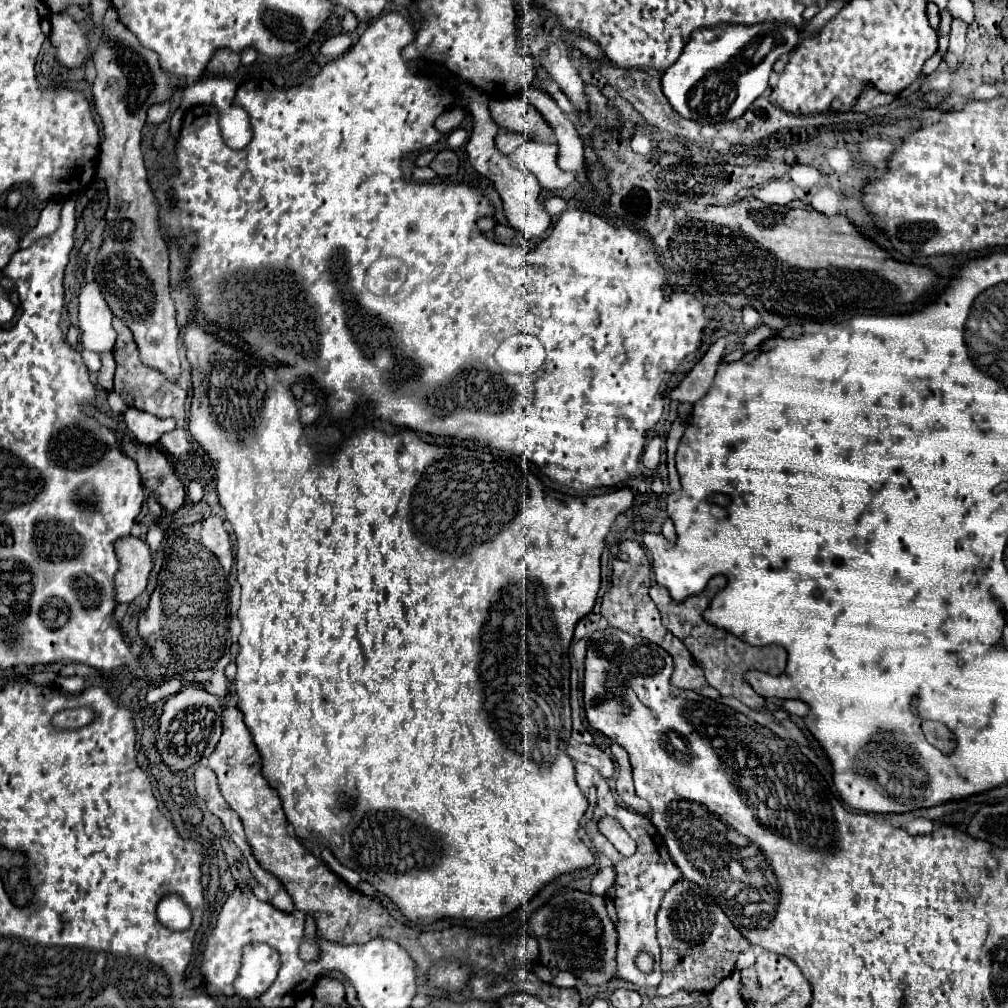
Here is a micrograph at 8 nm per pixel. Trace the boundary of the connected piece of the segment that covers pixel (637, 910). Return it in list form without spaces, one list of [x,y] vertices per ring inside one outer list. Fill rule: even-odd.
[[[602,790],[600,794],[600,806],[596,810],[596,816],[592,822],[586,824],[586,832],[588,836],[592,838],[592,842],[596,844],[596,850],[602,854],[606,854],[614,868],[616,868],[616,882],[612,886],[612,892],[614,896],[606,896],[606,902],[608,902],[608,908],[612,912],[612,920],[616,922],[616,928],[618,928],[618,976],[622,980],[628,980],[636,986],[642,986],[642,988],[656,988],[660,984],[660,960],[661,950],[656,940],[656,912],[658,912],[658,906],[662,902],[662,894],[666,894],[668,886],[672,886],[674,882],[678,882],[678,878],[682,876],[682,872],[678,870],[678,866],[674,866],[658,830],[654,828],[654,824],[650,822],[650,818],[634,812],[634,810],[628,810],[624,806],[620,806],[614,798],[612,798],[612,792],[608,790]],[[598,816],[614,816],[622,826],[624,830],[636,840],[638,844],[638,850],[626,858],[622,856],[616,848],[608,841],[598,830],[596,822],[598,822]],[[646,950],[646,954],[650,954],[654,958],[654,970],[650,974],[642,974],[642,970],[638,970],[634,966],[634,958]]]

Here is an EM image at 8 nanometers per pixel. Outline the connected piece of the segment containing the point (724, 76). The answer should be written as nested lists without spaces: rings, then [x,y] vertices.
[[[778,22],[752,26],[720,24],[692,34],[680,58],[662,74],[662,92],[670,106],[684,118],[700,124],[716,124],[742,116],[746,108],[768,88],[768,76],[780,54],[800,44],[800,30]]]

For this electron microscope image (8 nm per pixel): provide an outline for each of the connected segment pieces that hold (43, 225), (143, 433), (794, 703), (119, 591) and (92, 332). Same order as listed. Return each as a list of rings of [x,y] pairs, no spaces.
[[[50,200],[46,204],[46,208],[40,212],[38,224],[20,240],[20,248],[28,248],[36,240],[52,236],[58,230],[58,224],[60,224],[60,210],[62,210],[62,200]]]
[[[128,408],[124,414],[124,420],[126,420],[126,426],[132,432],[132,436],[142,444],[156,444],[162,434],[166,434],[174,428],[172,418],[160,420],[152,414],[146,414],[136,408]]]
[[[786,700],[782,706],[784,706],[784,710],[788,710],[790,714],[794,714],[798,718],[804,718],[808,714],[808,706],[800,700]]]
[[[124,536],[116,540],[116,556],[120,562],[116,574],[116,602],[132,602],[144,592],[154,566],[150,546],[140,538]]]
[[[90,282],[80,292],[80,340],[86,350],[112,352],[116,342],[116,330],[112,328],[112,310],[102,298],[102,290],[96,282]]]

